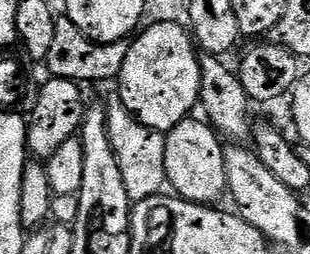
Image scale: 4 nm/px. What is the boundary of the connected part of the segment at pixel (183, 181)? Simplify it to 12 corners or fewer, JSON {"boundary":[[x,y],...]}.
{"boundary":[[203,119],[164,137],[166,184],[194,204],[225,195],[225,145]]}

